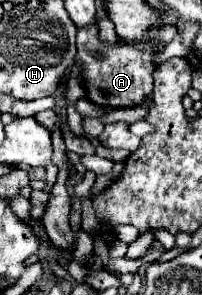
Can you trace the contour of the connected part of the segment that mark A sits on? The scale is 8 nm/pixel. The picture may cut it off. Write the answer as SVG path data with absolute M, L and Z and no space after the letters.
M96 24L78 30L78 54L76 62L82 64L88 100L98 106L138 106L152 92L152 56L154 52L140 50L136 46L108 46L98 40Z

